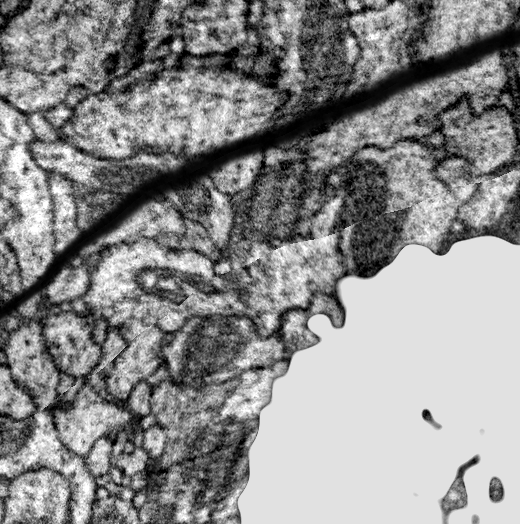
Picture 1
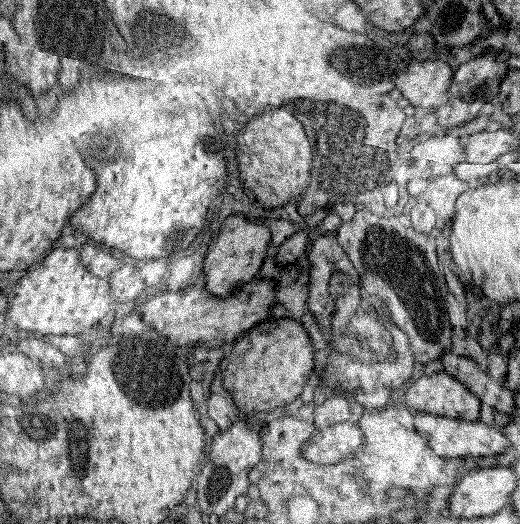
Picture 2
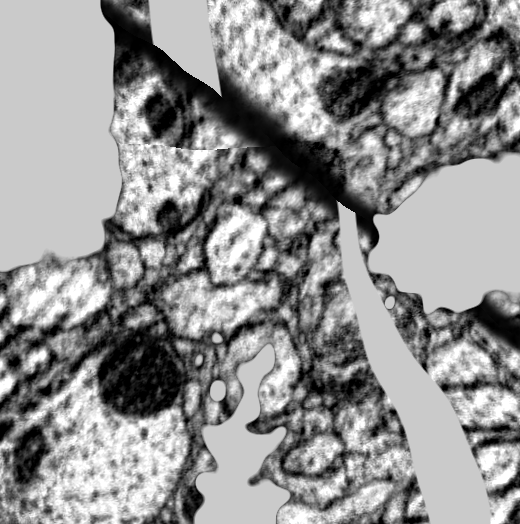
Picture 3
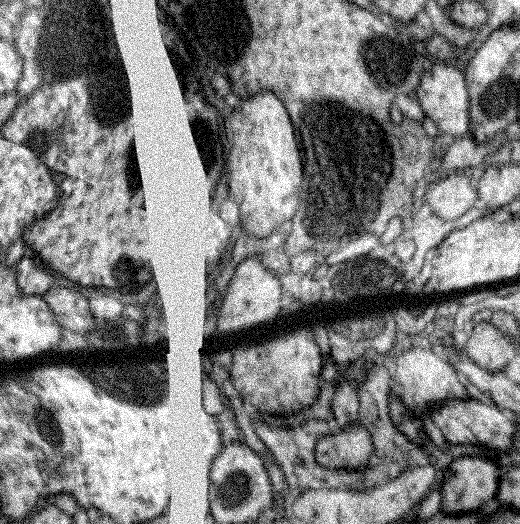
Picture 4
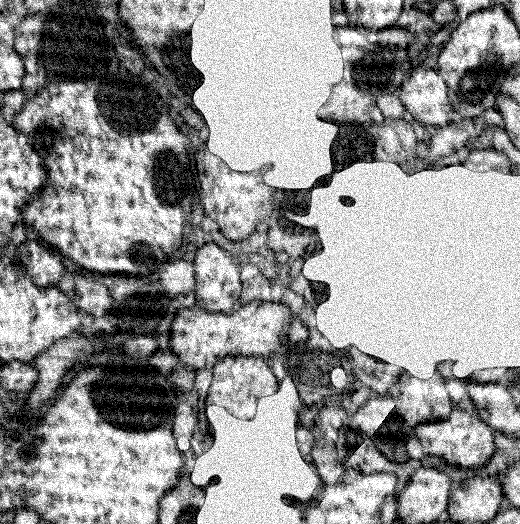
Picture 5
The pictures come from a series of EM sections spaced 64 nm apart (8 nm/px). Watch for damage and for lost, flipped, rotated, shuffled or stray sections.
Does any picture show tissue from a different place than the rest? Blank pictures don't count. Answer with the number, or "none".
1

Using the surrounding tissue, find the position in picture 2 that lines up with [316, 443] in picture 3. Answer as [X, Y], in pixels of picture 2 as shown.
[327, 435]

